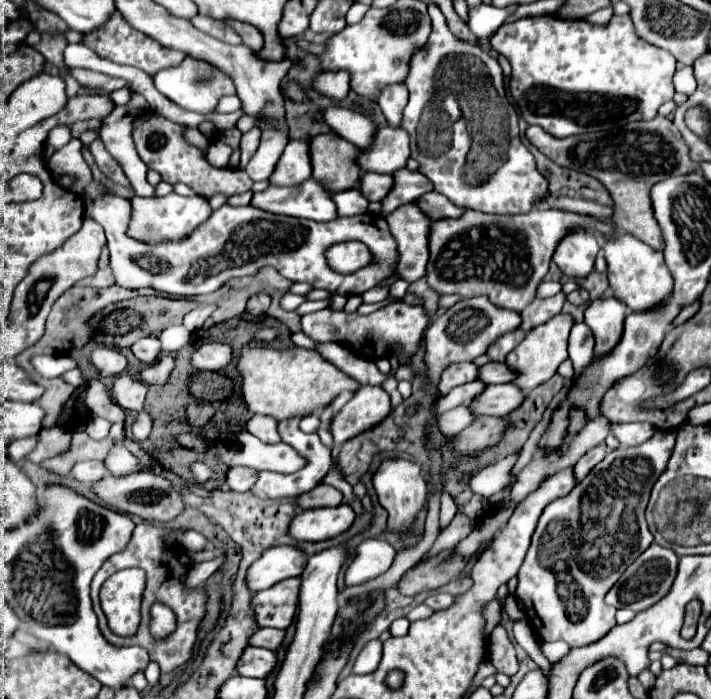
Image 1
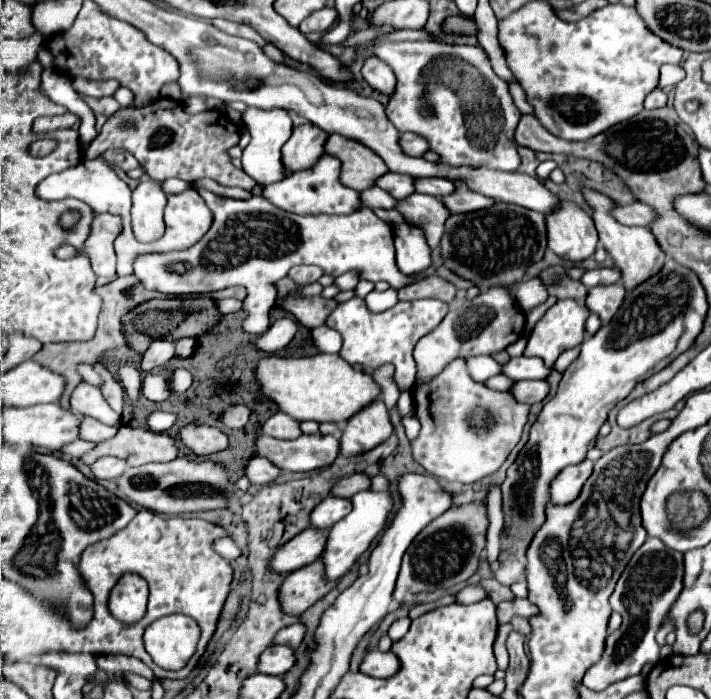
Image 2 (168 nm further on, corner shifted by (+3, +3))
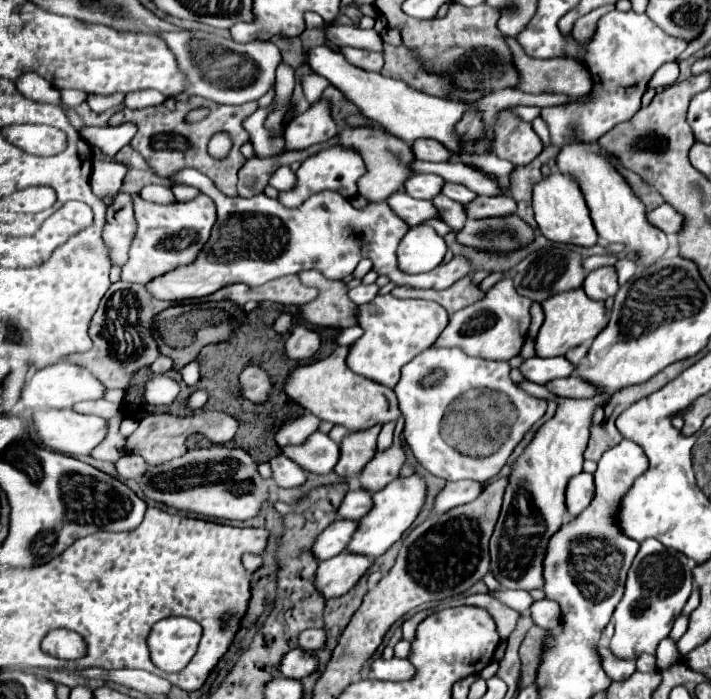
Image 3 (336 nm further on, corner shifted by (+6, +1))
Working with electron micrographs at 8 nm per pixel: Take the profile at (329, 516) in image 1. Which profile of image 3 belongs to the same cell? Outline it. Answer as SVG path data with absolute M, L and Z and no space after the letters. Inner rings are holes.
M358 488L354 492L348 492L342 506L340 506L340 518L356 518L360 520L364 514L368 514L372 508L372 492L366 488Z

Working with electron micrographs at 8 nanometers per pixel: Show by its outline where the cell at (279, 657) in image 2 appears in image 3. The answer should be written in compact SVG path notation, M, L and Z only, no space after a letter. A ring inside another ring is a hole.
M294 648L290 650L290 654L286 654L286 658L282 660L282 666L280 666L280 672L282 676L286 678L294 678L294 680L302 680L310 674L314 674L318 670L318 656L316 654L310 654L302 648Z

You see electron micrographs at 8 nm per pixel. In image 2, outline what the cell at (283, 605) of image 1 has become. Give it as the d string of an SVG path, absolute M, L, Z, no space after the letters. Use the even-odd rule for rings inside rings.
M317 562L307 564L307 566L303 566L303 568L287 574L287 576L283 578L283 582L281 582L281 586L279 586L279 592L277 592L281 610L283 610L287 616L301 616L311 604L315 604L319 598L323 598L335 584L337 584L337 582L333 582L333 584L321 584L321 564L317 564Z

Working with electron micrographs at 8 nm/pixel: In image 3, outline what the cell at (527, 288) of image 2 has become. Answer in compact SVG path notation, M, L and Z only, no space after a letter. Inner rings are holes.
M536 302L536 304L532 304L532 308L530 308L530 314L532 314L530 338L532 338L532 340L536 340L536 334L538 334L538 330L540 330L542 322L544 322L544 314L542 314L542 310L540 310L540 304L538 304L538 302Z

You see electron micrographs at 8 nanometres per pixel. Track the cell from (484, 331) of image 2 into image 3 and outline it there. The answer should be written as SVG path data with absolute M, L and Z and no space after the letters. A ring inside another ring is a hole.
M504 278L494 284L482 300L452 314L448 326L434 346L462 346L468 356L486 360L510 360L520 354L520 348L526 340L530 328L530 306L532 300L520 296L514 290L510 278Z

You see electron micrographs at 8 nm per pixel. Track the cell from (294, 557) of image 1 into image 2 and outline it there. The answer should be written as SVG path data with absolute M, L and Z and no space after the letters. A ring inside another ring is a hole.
M307 528L289 542L285 542L269 560L269 568L275 574L289 574L305 564L311 564L321 556L325 548L325 536L321 530Z

